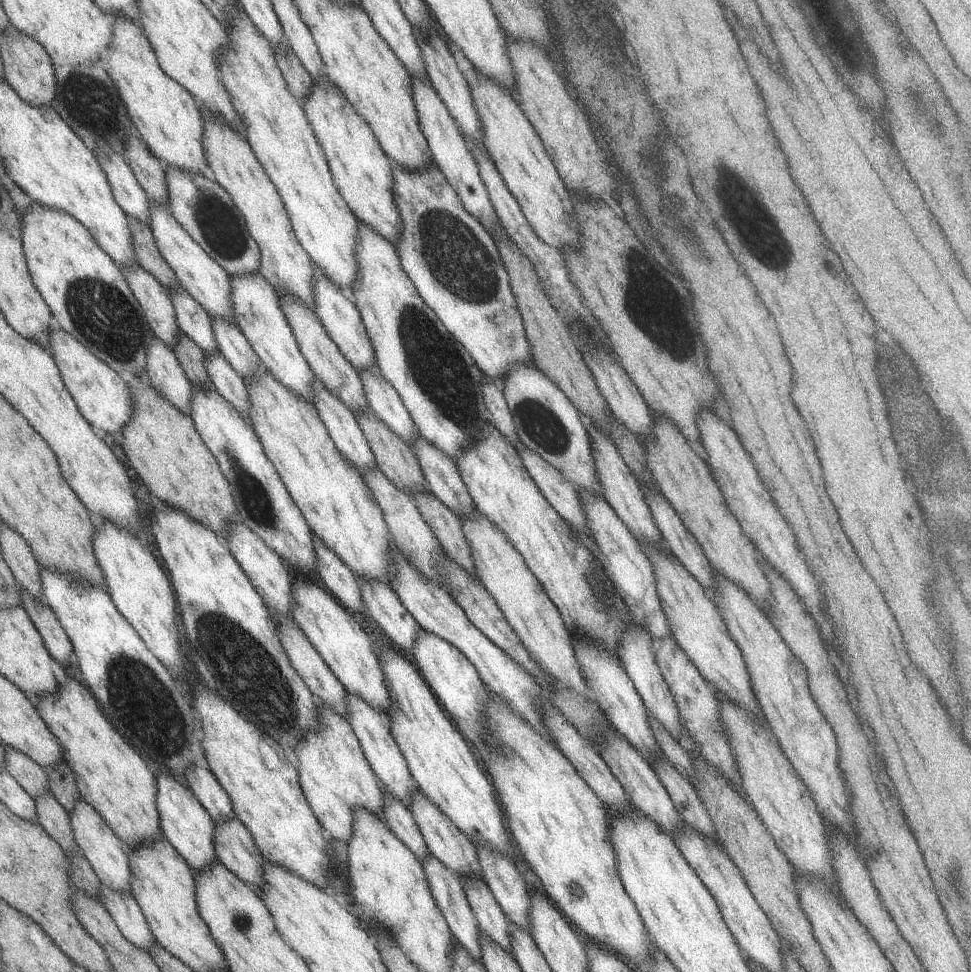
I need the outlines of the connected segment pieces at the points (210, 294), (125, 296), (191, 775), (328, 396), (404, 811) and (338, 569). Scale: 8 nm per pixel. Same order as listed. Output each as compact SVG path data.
M150 203L149 227L160 254L177 276L184 289L211 316L212 319L233 320L231 307L231 276L180 226L169 209L160 203Z
M34 203L23 212L21 229L22 246L32 282L48 305L54 325L71 334L125 379L142 374L148 345L156 336L145 321L140 303L132 294L121 268L96 244L89 230L63 210Z
M190 765L184 772L190 790L214 822L235 817L230 797L209 768Z
M315 378L312 386L311 401L335 447L359 468L362 474L376 467L374 455L354 412Z
M384 790L383 816L388 828L397 836L422 862L430 855L417 822L413 819L411 810L397 798Z
M313 534L318 574L330 594L352 614L363 612L363 600L355 574Z

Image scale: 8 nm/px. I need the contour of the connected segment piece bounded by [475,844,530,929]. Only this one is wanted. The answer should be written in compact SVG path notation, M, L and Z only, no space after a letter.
M476 845L483 880L492 891L508 922L529 928L529 892L516 865L488 845Z

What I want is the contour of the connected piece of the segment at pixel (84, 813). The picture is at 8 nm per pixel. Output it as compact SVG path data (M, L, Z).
M82 798L73 804L73 809L69 812L69 819L73 839L78 850L88 859L101 884L121 893L131 894L129 885L131 877L129 869L130 848L116 836L116 833L104 822L100 814Z

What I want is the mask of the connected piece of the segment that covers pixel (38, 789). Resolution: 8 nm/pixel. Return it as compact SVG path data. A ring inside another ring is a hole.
M6 746L4 748L5 769L33 799L38 795L50 793L47 774L43 766L19 750Z

